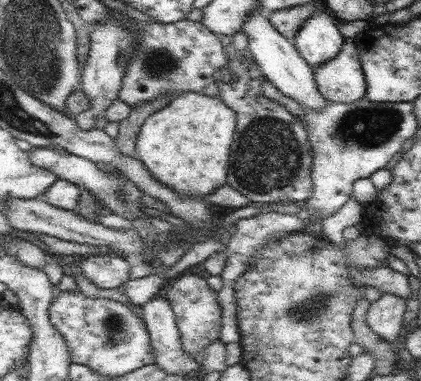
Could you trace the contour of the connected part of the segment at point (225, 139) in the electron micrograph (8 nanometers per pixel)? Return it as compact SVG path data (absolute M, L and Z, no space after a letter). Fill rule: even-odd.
M183 92L175 95L167 106L163 106L143 122L135 145L137 157L157 180L165 182L179 194L200 199L227 184L227 165L235 128L235 112L227 107L221 97Z

